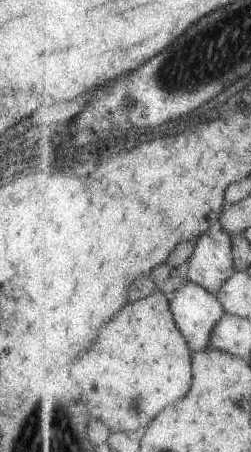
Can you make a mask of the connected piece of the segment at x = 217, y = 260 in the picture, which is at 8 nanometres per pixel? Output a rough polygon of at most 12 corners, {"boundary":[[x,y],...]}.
{"boundary":[[232,235],[196,239],[187,278],[217,295],[235,272]]}

